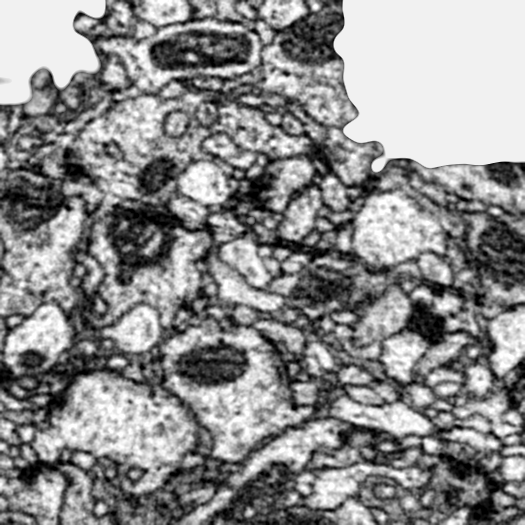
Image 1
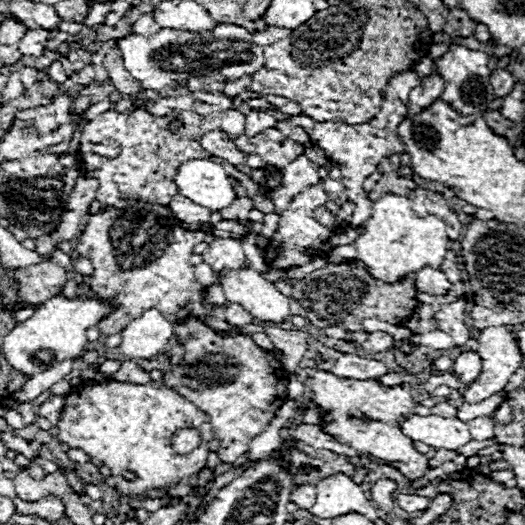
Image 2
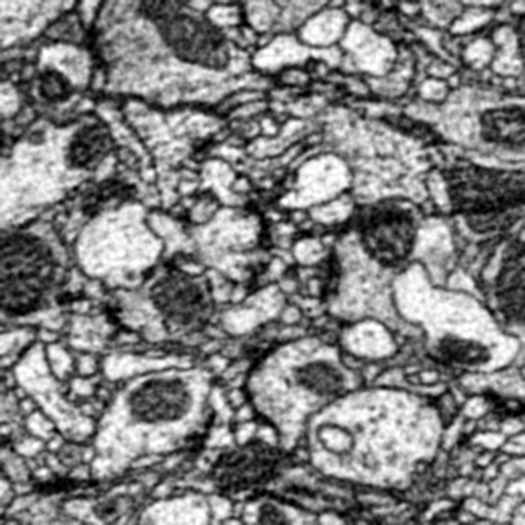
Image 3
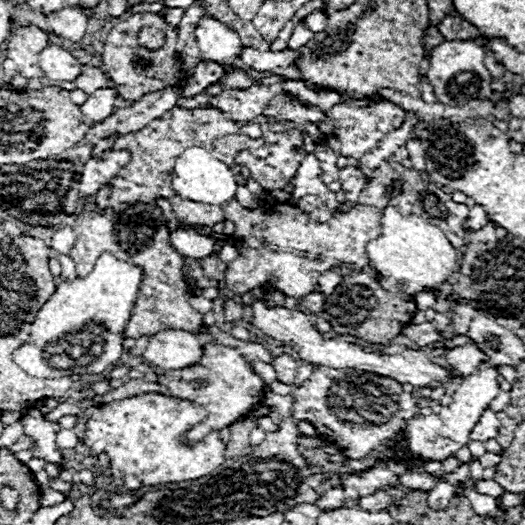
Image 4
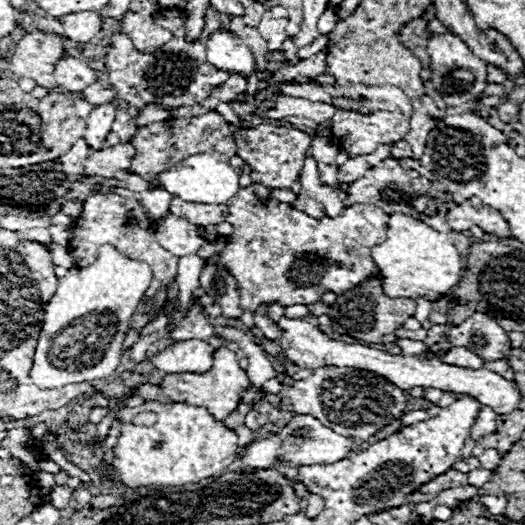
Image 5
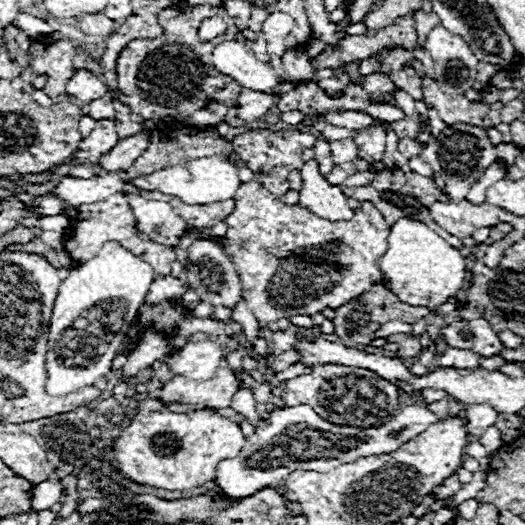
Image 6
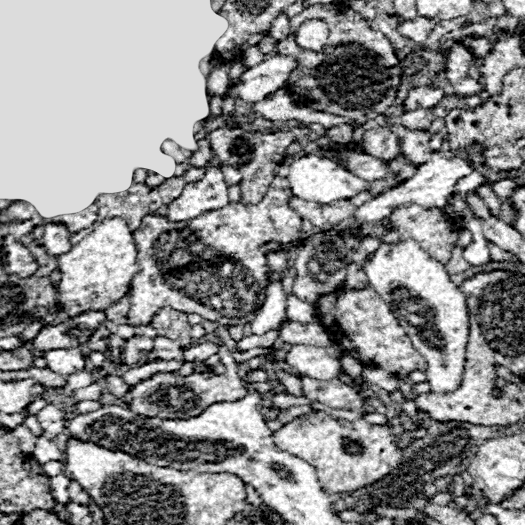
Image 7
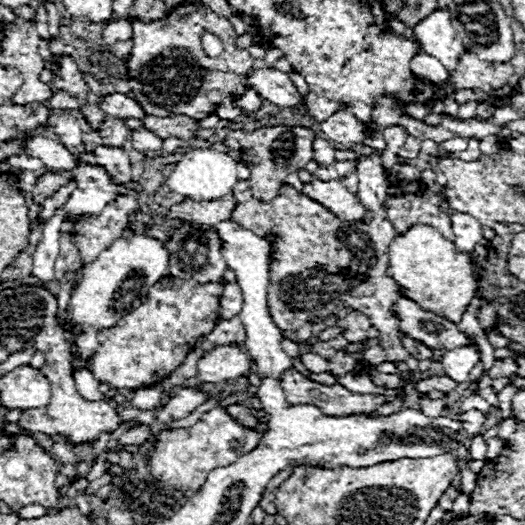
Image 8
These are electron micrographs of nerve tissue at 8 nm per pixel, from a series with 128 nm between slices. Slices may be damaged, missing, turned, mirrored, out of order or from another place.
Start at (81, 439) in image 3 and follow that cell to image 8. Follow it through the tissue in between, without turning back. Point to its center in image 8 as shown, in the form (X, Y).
(377, 510)

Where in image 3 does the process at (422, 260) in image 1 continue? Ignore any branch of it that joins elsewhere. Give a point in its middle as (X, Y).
(92, 290)

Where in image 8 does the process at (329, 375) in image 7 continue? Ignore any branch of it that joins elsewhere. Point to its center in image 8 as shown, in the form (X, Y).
(225, 363)

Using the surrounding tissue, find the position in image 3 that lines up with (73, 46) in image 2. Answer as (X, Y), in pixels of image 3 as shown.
(451, 46)

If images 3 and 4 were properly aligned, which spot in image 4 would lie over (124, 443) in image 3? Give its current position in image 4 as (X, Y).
(400, 443)

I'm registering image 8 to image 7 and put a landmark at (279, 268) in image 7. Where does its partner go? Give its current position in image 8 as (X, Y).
(245, 268)

